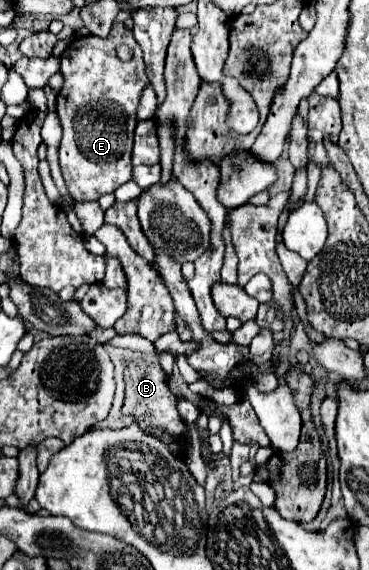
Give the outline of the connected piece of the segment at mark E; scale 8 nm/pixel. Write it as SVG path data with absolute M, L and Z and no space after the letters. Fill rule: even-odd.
M114 23L108 37L100 39L94 35L76 37L60 57L60 73L64 75L64 85L56 97L56 111L62 123L62 143L60 143L60 167L64 173L66 187L76 201L96 201L104 193L112 193L116 187L124 185L132 177L130 165L130 149L134 143L134 127L136 127L136 107L142 91L150 83L146 77L142 51L134 41L130 29L124 23ZM128 45L134 51L134 57L128 63L122 63L116 57L116 47Z

